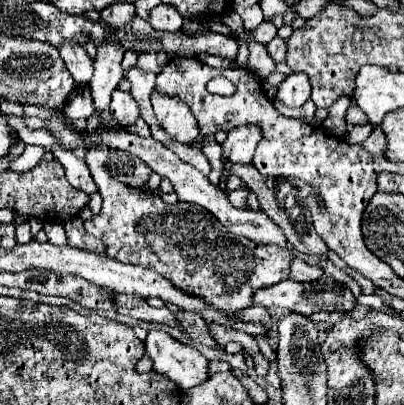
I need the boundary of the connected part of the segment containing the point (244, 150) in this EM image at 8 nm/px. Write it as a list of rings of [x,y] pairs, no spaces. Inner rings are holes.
[[[242,126],[228,132],[228,138],[222,144],[222,162],[248,164],[252,162],[254,150],[262,138],[258,126]]]

